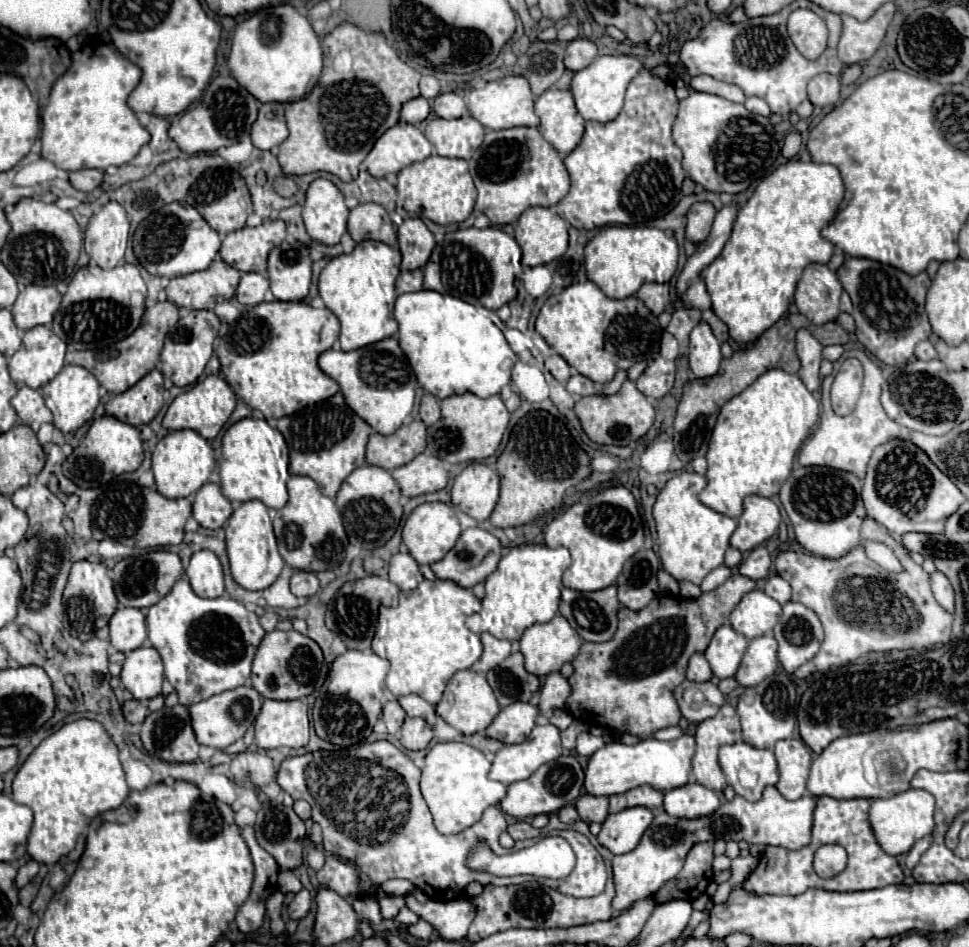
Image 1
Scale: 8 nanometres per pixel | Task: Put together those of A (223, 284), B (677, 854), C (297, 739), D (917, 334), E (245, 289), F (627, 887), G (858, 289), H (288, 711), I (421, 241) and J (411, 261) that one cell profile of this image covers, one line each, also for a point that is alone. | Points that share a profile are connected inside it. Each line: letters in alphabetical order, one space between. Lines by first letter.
A
B F
C H
D G
E
I J

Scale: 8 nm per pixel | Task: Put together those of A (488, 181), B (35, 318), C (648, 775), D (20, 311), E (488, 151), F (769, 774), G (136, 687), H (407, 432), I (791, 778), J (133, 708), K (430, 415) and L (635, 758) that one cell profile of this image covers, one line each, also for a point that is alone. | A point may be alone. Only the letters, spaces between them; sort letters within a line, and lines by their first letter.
A E
B D
C L
F
G
H
I
J
K

